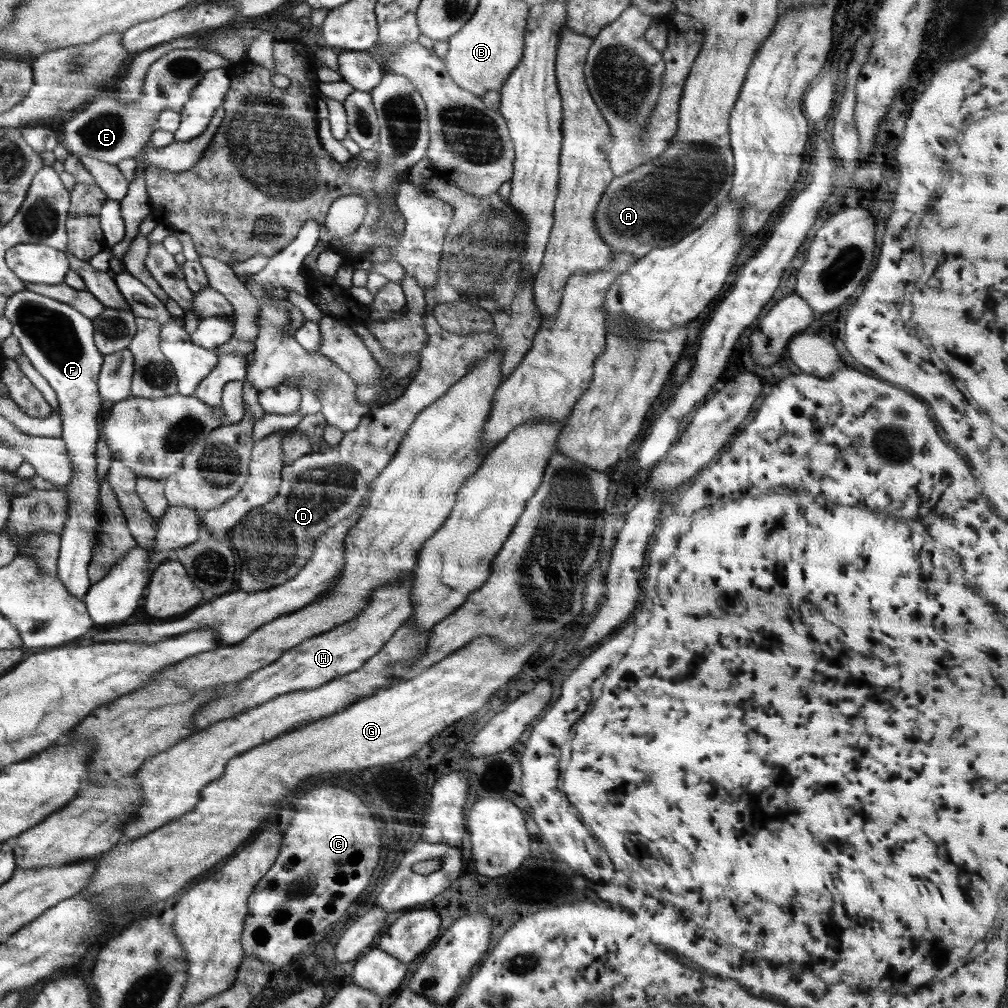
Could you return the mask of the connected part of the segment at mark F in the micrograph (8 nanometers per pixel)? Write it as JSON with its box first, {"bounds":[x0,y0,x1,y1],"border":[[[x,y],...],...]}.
{"bounds":[3,290,105,600],"border":[[[22,290],[8,297],[3,316],[10,321],[12,334],[18,339],[24,356],[28,356],[30,364],[46,378],[57,394],[60,437],[66,443],[67,455],[73,466],[73,475],[66,487],[69,502],[67,519],[59,534],[57,574],[72,595],[84,600],[92,585],[87,565],[91,564],[94,548],[99,544],[99,529],[103,520],[96,480],[96,442],[100,438],[96,416],[101,412],[98,382],[105,356],[95,345],[94,320],[59,299]]]}

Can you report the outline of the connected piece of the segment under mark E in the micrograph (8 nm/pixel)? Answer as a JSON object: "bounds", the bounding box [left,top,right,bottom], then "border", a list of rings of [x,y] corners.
{"bounds":[62,49,230,165],"border":[[[206,49],[171,50],[156,60],[144,74],[143,93],[138,100],[120,103],[116,92],[95,97],[84,110],[70,116],[65,122],[62,144],[71,155],[97,158],[112,165],[136,158],[144,146],[151,144],[158,128],[156,122],[160,111],[172,109],[180,112],[204,74],[210,70],[227,68],[230,64],[230,60]]]}

